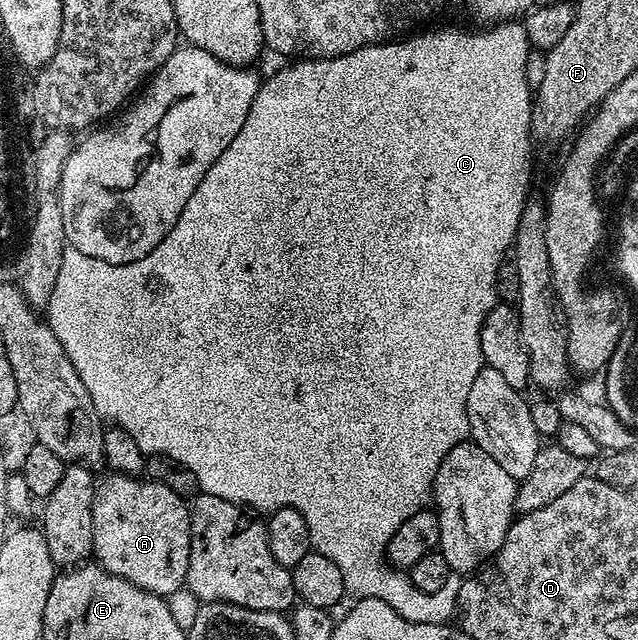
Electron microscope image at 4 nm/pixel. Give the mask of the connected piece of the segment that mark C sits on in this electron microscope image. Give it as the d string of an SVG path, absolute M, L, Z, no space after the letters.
M499 22L499 23L497 23L497 24L495 24L495 25L493 25L493 27L491 27L491 28L490 28L490 29L489 29L489 30L486 30L486 31L490 31L490 32L474 32L474 33L472 33L472 34L471 34L471 36L469 36L469 34L468 34L468 33L466 33L466 32L426 32L426 33L424 33L424 34L423 34L423 36L414 36L414 35L411 35L411 36L410 36L410 37L409 37L409 38L402 38L402 39L399 39L399 40L398 40L398 41L397 41L397 42L383 42L383 43L380 43L380 44L367 44L367 45L365 45L365 46L363 46L363 47L360 47L360 48L358 48L358 49L357 49L357 51L355 51L355 52L350 52L350 53L349 53L349 54L347 54L347 56L332 56L332 57L329 57L329 58L302 58L302 59L299 59L299 60L298 60L298 61L297 61L297 62L290 62L290 63L287 63L287 64L290 64L290 65L288 65L288 66L287 66L287 68L282 68L282 69L280 69L280 70L279 70L279 72L278 72L278 73L276 73L276 74L275 74L275 76L270 76L270 77L268 77L268 78L267 78L267 80L266 80L266 77L265 77L265 79L263 79L263 80L262 80L262 81L261 81L261 83L259 83L259 85L258 85L258 93L257 93L257 94L256 94L256 98L255 98L255 99L254 99L254 101L253 101L253 102L252 102L252 106L251 106L251 107L250 107L250 109L249 109L249 110L248 110L248 118L244 118L244 126L240 126L240 134L236 134L236 138L232 138L232 142L228 142L228 150L224 150L224 154L220 154L220 158L216 158L216 162L212 162L212 166L211 166L211 167L210 167L210 169L209 169L209 170L208 170L208 174L204 174L204 178L203 178L203 179L202 179L202 181L201 181L201 182L200 182L200 186L196 186L196 190L195 190L195 191L194 191L194 193L193 193L193 194L192 194L192 198L188 198L188 202L187 202L187 203L186 203L186 205L185 205L185 206L184 206L184 210L183 210L183 211L182 211L182 213L181 213L181 214L180 214L180 218L179 218L179 219L178 219L178 220L177 220L177 222L176 222L176 223L174 223L174 225L173 225L173 226L172 226L172 230L171 230L171 231L170 231L170 233L168 233L168 235L167 235L167 236L166 236L166 237L165 237L165 238L164 238L164 239L162 239L162 241L160 241L160 242L159 242L159 243L158 243L158 245L156 245L156 246L155 246L155 247L154 247L154 249L152 249L152 251L150 251L150 252L149 252L149 253L148 253L148 255L147 255L147 256L140 256L140 257L137 257L137 258L130 258L130 259L127 259L127 260L126 260L126 261L125 261L125 262L111 262L111 261L110 261L110 260L109 260L109 259L106 259L106 258L103 258L103 257L100 257L100 256L89 256L89 255L88 255L88 254L84 254L84 253L83 253L83 252L82 252L82 250L81 250L81 247L78 247L78 246L68 246L68 247L66 247L66 249L65 249L65 250L64 250L64 254L63 254L63 255L62 255L62 257L61 257L61 258L60 258L60 274L56 274L56 286L52 286L52 298L51 298L51 299L50 299L50 303L49 303L49 304L47 304L47 305L46 305L46 307L45 307L45 309L44 309L44 312L45 312L45 315L46 315L46 314L48 314L48 315L50 315L50 318L49 318L49 317L48 317L48 325L49 325L49 327L50 327L50 329L51 329L51 331L53 331L53 332L54 332L54 334L55 334L55 336L56 336L56 338L57 338L57 339L58 339L58 341L59 341L59 342L60 342L60 346L62 346L62 347L63 347L63 350L64 350L64 354L66 354L66 355L67 355L67 356L68 356L68 358L69 358L69 359L70 359L70 360L71 360L71 364L72 364L72 366L74 366L74 367L75 367L75 373L76 373L76 374L78 374L78 375L79 375L79 379L80 379L80 381L82 381L82 382L83 382L83 384L84 384L84 389L86 389L86 390L88 390L88 394L89 394L89 395L90 395L90 397L91 397L91 398L92 398L92 406L96 406L96 410L97 410L97 411L98 411L98 415L99 415L99 416L101 416L101 417L102 417L102 419L103 419L103 421L106 421L106 422L113 422L113 423L114 423L114 424L115 424L115 425L117 425L117 427L120 427L120 428L123 428L123 429L124 429L124 430L125 430L125 432L127 432L127 433L128 433L128 434L132 434L132 438L136 438L136 446L140 446L140 447L141 447L141 448L143 448L143 450L149 450L149 451L150 451L150 448L151 448L151 450L152 450L152 451L154 451L154 452L159 452L159 454L160 454L160 455L162 455L162 456L171 456L171 458L172 458L172 459L174 459L174 460L175 460L175 462L176 462L176 463L178 463L178 464L183 464L183 466L184 466L184 467L186 467L186 468L187 468L187 470L188 470L188 471L190 471L190 472L191 472L191 474L192 474L192 475L194 475L194 480L195 480L195 482L196 482L196 483L198 483L198 484L199 484L199 486L200 486L200 487L202 487L202 489L201 489L201 491L202 491L202 492L203 492L203 493L205 493L205 495L208 495L208 496L215 496L215 497L216 497L216 498L224 498L224 499L225 499L225 500L227 500L227 501L228 501L228 502L232 502L232 503L233 503L233 504L241 504L241 505L242 505L242 507L243 507L243 508L245 508L245 509L247 509L247 510L253 510L253 511L254 511L254 512L255 512L255 513L258 513L258 514L269 514L269 513L271 513L271 512L275 512L275 511L276 511L276 510L277 510L277 508L294 508L294 509L296 509L296 510L297 510L297 512L299 512L299 513L300 513L300 514L304 514L304 522L308 522L308 534L309 534L309 535L310 535L310 547L311 547L311 549L313 549L313 551L316 551L316 552L319 552L319 553L320 553L320 554L324 554L324 558L329 558L329 560L330 560L330 561L332 561L332 562L336 562L336 566L337 566L337 567L338 567L338 569L339 569L339 570L340 570L340 575L342 575L342 577L343 577L343 578L344 578L344 586L345 586L345 587L346 587L346 591L347 591L347 593L349 593L349 595L350 595L350 596L351 596L351 597L354 597L354 598L357 598L357 599L359 599L359 600L363 600L363 599L364 599L364 598L380 598L380 602L388 602L388 606L392 606L392 610L396 610L396 614L400 614L400 618L404 618L404 619L405 619L405 620L407 620L407 621L408 621L408 622L420 622L420 623L421 623L421 624L444 624L444 623L447 623L447 622L450 622L450 621L453 621L453 619L452 619L452 618L453 618L453 616L454 616L454 619L455 619L455 616L456 616L456 604L455 604L455 601L454 601L454 600L453 600L453 599L450 599L450 600L442 600L442 599L446 599L446 598L439 598L439 597L438 597L438 596L429 596L429 595L428 595L428 594L424 594L424 590L416 590L416 586L415 586L415 585L414 585L414 583L413 583L413 582L412 582L412 581L411 581L411 580L410 580L410 577L409 577L409 575L407 575L407 573L406 573L406 572L405 572L405 571L402 571L402 570L399 570L399 569L397 569L397 568L393 568L393 566L391 566L391 565L390 565L390 561L389 561L389 560L387 560L387 558L386 558L386 547L387 547L387 546L388 546L388 542L389 542L389 541L390 541L390 539L391 539L391 538L392 538L392 534L396 534L396 529L398 529L398 528L399 528L399 526L401 526L401 525L402 525L402 524L403 524L403 522L408 522L408 518L412 518L412 514L416 514L416 513L417 513L417 512L421 512L421 511L423 511L423 509L425 509L425 508L426 508L426 507L427 507L427 505L429 505L429 504L430 504L430 503L431 503L431 500L432 500L432 493L433 493L433 490L434 490L434 479L435 479L435 478L436 478L436 474L437 474L437 473L438 473L438 471L439 471L439 470L440 470L440 462L444 462L444 458L445 458L445 457L446 457L446 455L447 455L447 454L448 454L448 450L452 450L452 449L453 449L453 448L455 448L455 447L456 447L456 445L457 445L457 444L461 444L461 443L463 443L463 441L465 441L465 440L466 440L466 439L467 439L467 436L468 436L468 433L469 433L469 431L470 431L470 427L469 427L469 426L468 426L468 414L467 414L467 413L466 413L466 399L467 399L467 398L468 398L468 389L469 389L469 388L470 388L470 387L472 387L472 381L474 381L474 380L475 380L475 378L476 378L476 374L480 374L480 370L481 370L481 369L482 369L482 368L483 368L483 367L484 367L484 361L483 361L483 358L482 358L482 351L481 351L481 350L480 350L480 330L481 330L481 329L482 329L482 323L483 323L483 322L484 322L484 318L485 318L485 317L486 317L486 315L488 315L488 314L489 314L489 313L490 313L490 311L491 311L491 310L492 310L492 309L493 309L493 308L494 308L494 305L495 305L495 303L496 303L496 297L495 297L495 294L494 294L494 283L495 283L495 282L496 282L496 274L497 274L497 273L498 273L498 267L499 267L499 266L500 266L500 262L501 262L501 261L502 261L502 260L505 260L505 259L507 259L507 256L508 256L508 253L509 253L509 252L510 252L510 251L511 251L511 248L512 248L512 245L513 245L513 242L514 242L514 237L513 237L513 236L511 236L511 235L510 235L510 232L513 232L513 233L514 233L514 234L516 234L516 230L517 230L517 229L518 229L518 227L517 227L517 226L516 226L516 225L514 225L514 221L517 221L517 222L520 222L520 214L521 214L521 213L522 213L522 207L521 207L521 206L520 206L520 205L519 205L519 202L518 202L518 200L524 200L524 199L522 199L522 188L531 188L531 187L529 187L529 186L527 186L527 184L526 184L526 167L528 167L528 166L529 166L529 165L531 165L531 164L532 164L532 162L531 162L531 161L529 161L529 160L528 160L528 159L527 159L527 158L526 158L526 156L527 156L527 155L528 155L528 154L529 154L529 153L530 153L530 152L532 152L532 148L531 148L531 147L529 147L529 146L528 146L528 145L526 145L526 139L527 139L527 138L529 138L529 137L531 137L531 136L532 136L532 129L531 129L531 126L530 126L530 114L531 114L531 111L532 111L532 89L531 89L531 86L530 86L530 83L529 83L529 82L527 82L527 81L526 81L526 79L525 79L525 78L524 78L524 66L525 66L525 65L526 65L526 63L527 63L527 62L528 62L528 54L529 54L529 53L530 53L530 52L531 52L531 50L532 50L532 45L531 45L531 43L530 43L530 39L529 39L529 38L528 38L528 34L527 34L527 33L526 33L526 29L525 29L525 27L523 27L523 25L522 25L522 24L521 24L521 23L518 23L518 22Z

